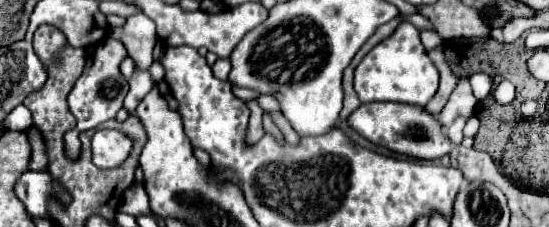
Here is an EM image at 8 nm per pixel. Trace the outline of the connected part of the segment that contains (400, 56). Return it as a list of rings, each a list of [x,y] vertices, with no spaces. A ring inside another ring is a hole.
[[[403,21],[391,37],[375,45],[355,69],[355,91],[361,103],[401,101],[425,107],[429,99],[437,93],[437,85],[439,85],[439,71],[421,43],[419,29],[407,21]]]

